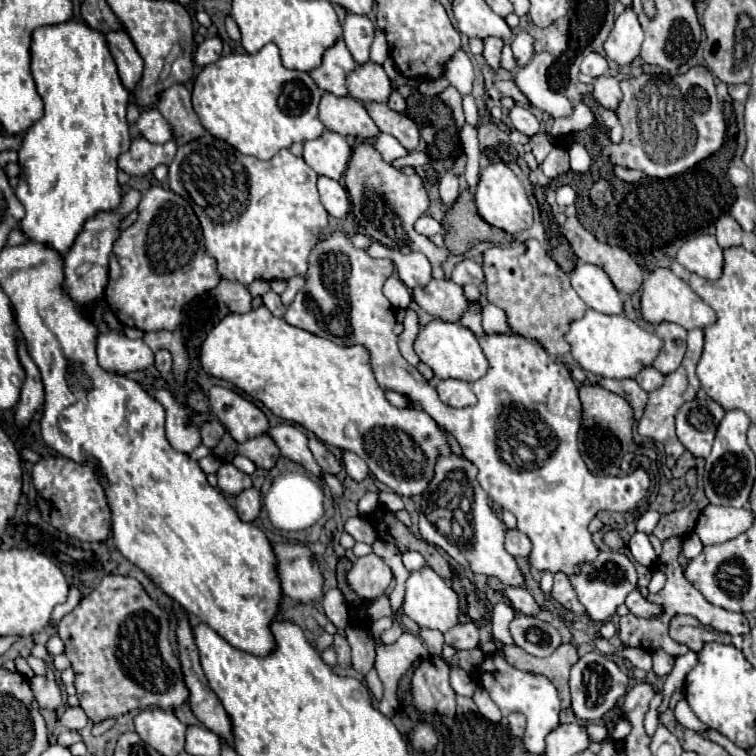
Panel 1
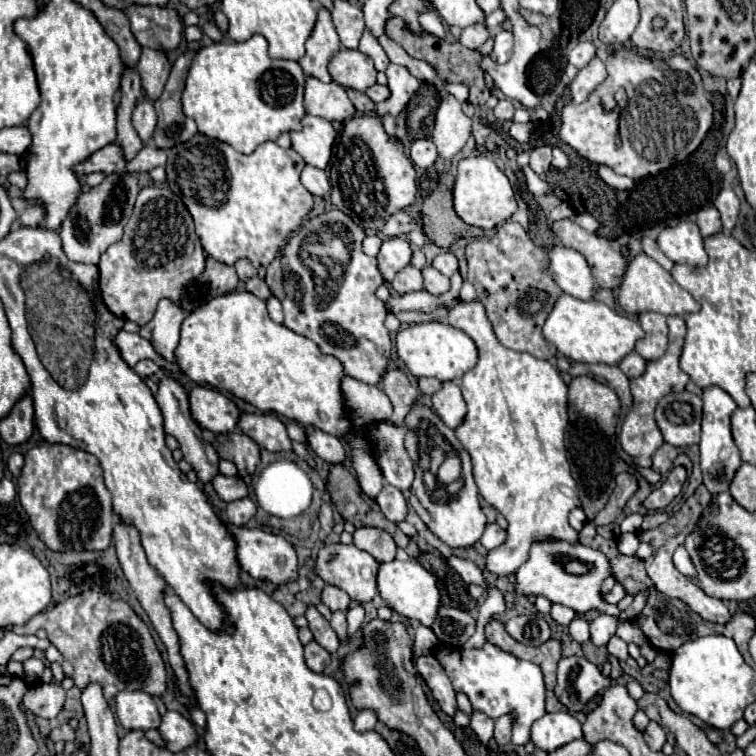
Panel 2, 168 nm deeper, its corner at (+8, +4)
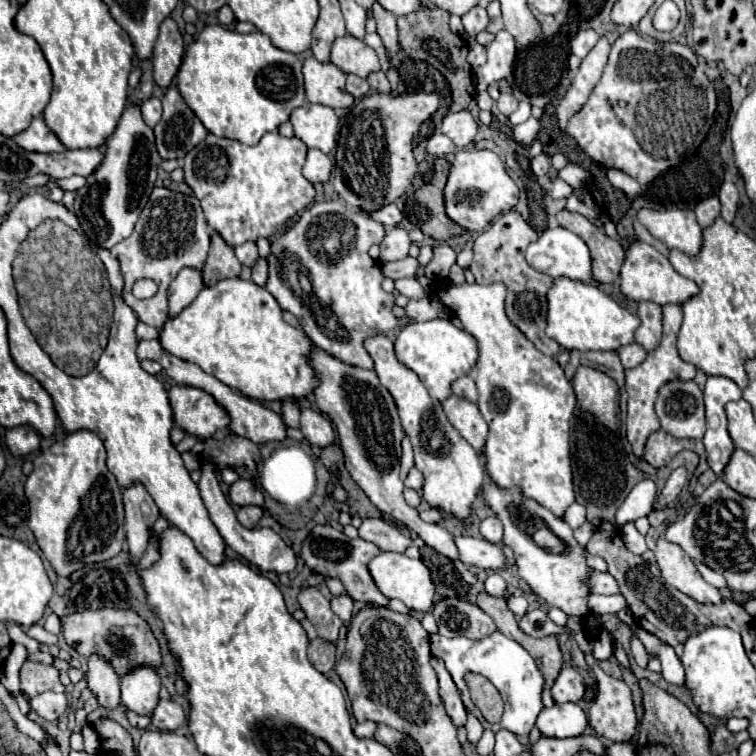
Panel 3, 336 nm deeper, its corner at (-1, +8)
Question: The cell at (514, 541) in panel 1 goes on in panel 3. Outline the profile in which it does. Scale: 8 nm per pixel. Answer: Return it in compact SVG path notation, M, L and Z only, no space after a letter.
M489 516L489 518L481 520L479 532L489 542L501 542L501 538L503 538L503 524L495 516Z

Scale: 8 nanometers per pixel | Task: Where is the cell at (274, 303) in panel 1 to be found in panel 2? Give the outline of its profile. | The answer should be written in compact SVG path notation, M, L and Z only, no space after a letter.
M254 276L254 278L250 278L250 280L246 282L246 290L252 292L254 296L258 296L260 300L268 300L268 298L272 296L268 284L266 284L262 278L258 278L258 276Z

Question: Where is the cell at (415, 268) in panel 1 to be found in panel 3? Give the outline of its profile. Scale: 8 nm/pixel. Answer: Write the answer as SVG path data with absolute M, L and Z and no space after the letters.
M391 228L387 230L385 238L381 240L381 262L391 262L391 260L403 260L409 254L409 234L403 228Z

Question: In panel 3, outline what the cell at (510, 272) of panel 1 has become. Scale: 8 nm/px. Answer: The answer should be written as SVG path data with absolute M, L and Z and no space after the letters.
M507 212L501 214L489 230L479 234L479 238L473 244L475 258L471 262L471 272L475 274L477 284L493 284L503 282L507 286L507 300L505 300L505 310L509 320L547 356L557 356L559 344L551 340L545 334L547 326L547 300L545 294L553 282L551 276L537 272L525 262L525 248L537 240L537 232L521 218L519 212Z

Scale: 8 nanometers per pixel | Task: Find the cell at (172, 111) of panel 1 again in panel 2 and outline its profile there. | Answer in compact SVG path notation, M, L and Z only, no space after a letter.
M150 48L142 50L142 56L136 64L140 76L142 76L142 88L146 90L146 96L156 102L160 94L164 92L164 84L170 76L170 62L164 56L164 52L156 52Z

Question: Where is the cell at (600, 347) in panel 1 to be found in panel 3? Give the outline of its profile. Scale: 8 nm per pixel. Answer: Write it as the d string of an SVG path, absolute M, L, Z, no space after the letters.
M559 276L553 280L547 292L547 330L545 334L559 342L565 350L617 350L619 346L631 344L633 334L641 320L629 310L621 308L611 296L599 288Z

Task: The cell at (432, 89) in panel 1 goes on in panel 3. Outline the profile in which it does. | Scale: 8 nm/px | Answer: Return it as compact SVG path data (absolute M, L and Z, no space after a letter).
M499 30L495 40L487 44L487 62L473 69L472 78L477 92L487 90L495 80L503 80L513 70L515 60L515 40L507 30Z

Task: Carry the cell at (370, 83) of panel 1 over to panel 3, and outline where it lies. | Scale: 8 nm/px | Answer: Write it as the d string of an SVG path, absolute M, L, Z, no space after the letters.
M341 36L333 42L331 48L331 62L339 66L347 74L357 74L365 78L371 72L381 70L379 58L373 48L369 48L365 42L361 42L355 36Z

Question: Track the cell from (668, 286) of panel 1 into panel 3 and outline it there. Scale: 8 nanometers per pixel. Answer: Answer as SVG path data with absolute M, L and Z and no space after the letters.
M635 240L629 250L625 252L625 262L621 266L621 292L635 302L641 300L651 300L655 304L683 304L685 300L689 300L691 296L695 296L699 292L697 284L685 276L681 276L671 262L657 252L651 244L645 244L641 240Z

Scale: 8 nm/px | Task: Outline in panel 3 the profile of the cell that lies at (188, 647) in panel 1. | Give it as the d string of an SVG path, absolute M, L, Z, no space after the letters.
M143 484L123 488L125 526L127 526L127 550L133 560L145 554L149 544L149 528L159 516L159 508Z

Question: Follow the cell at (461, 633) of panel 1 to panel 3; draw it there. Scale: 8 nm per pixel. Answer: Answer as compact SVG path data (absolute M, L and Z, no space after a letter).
M459 598L437 602L431 614L439 626L439 634L445 638L485 638L497 630L495 622L479 606Z

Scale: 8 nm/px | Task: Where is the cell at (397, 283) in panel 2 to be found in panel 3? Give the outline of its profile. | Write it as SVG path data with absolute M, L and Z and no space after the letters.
M407 256L405 260L395 260L395 262L381 262L381 272L383 276L391 278L391 280L399 280L399 278L413 278L415 270L419 266L419 262L411 256Z

